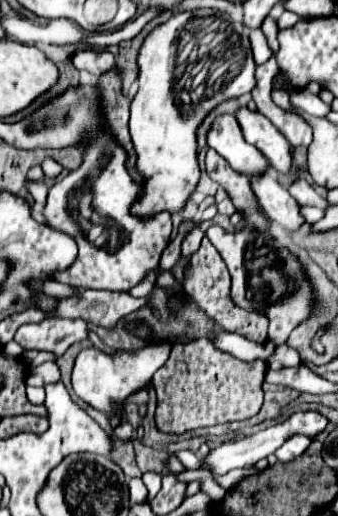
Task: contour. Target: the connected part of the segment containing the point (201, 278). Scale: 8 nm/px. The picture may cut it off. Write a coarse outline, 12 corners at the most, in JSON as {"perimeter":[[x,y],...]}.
{"perimeter":[[203,238],[183,282],[227,330],[267,340],[267,318],[239,308],[223,258]]}

